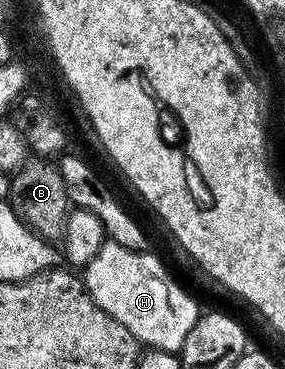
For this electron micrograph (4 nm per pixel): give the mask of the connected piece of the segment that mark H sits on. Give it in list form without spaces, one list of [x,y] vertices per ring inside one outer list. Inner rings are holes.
[[[107,239],[100,246],[96,258],[84,269],[84,283],[88,294],[120,326],[133,334],[139,345],[159,352],[181,353],[188,330],[196,326],[200,315],[198,304],[170,277],[170,272],[150,253],[133,252]]]

